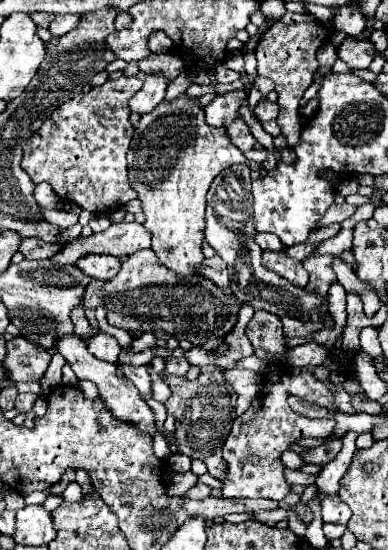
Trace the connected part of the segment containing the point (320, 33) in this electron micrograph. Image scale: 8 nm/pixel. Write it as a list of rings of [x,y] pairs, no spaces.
[[[275,21],[265,35],[261,35],[257,43],[257,73],[261,77],[269,77],[275,81],[275,91],[279,93],[279,117],[277,123],[281,127],[281,133],[287,139],[287,145],[293,149],[299,143],[299,131],[301,131],[301,117],[299,109],[301,97],[307,89],[307,85],[313,79],[313,73],[317,71],[317,59],[315,53],[319,47],[329,43],[331,31],[319,21],[311,23],[295,23],[295,25],[285,25],[281,21]]]

